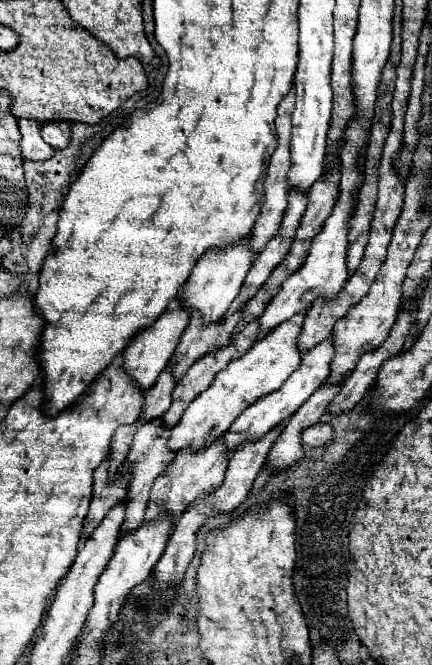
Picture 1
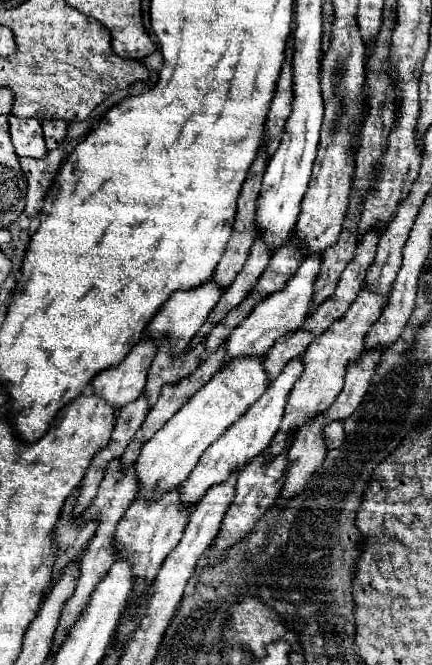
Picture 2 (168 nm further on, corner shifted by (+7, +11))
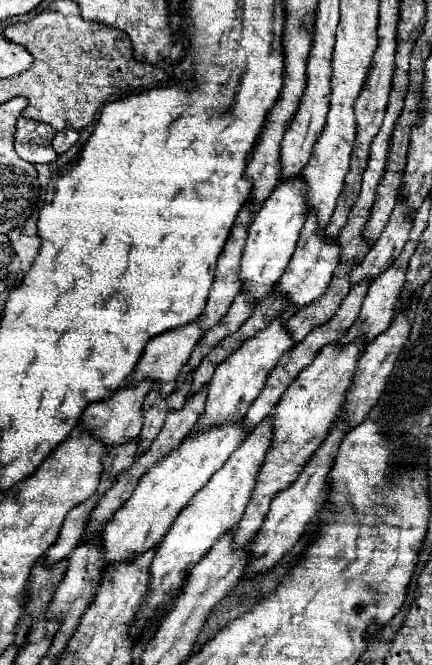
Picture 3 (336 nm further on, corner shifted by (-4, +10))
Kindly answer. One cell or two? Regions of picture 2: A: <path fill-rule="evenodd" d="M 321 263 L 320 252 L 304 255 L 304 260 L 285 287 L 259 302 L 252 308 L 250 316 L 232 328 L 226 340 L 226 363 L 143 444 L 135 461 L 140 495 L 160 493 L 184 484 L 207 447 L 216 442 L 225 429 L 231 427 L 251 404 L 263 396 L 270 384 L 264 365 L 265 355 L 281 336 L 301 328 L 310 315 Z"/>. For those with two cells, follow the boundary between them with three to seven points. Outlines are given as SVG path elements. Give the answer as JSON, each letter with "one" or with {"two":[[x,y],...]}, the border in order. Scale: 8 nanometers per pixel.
{"A":{"two":[[264,355],[239,355],[233,356],[226,361]]}}

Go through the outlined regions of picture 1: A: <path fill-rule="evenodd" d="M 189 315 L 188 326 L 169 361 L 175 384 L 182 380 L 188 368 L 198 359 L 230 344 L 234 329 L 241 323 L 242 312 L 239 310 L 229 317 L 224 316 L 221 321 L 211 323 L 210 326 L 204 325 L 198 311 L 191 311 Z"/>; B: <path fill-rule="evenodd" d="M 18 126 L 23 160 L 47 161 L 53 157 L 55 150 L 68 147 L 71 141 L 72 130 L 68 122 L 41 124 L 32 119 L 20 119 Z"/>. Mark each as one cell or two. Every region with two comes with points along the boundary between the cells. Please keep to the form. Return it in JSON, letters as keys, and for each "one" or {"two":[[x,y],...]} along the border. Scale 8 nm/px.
{"A":"one","B":{"two":[[42,124],[40,130],[41,137],[54,150]]}}

